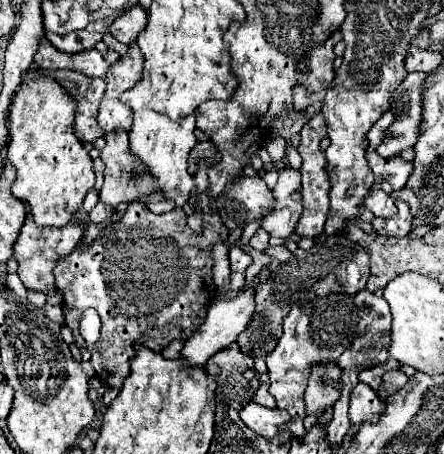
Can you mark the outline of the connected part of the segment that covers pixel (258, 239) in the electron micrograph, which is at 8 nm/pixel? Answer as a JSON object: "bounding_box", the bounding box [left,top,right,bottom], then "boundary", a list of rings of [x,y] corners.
{"bounding_box":[249,230,269,250],"boundary":[[[259,230],[253,234],[253,238],[249,240],[249,246],[255,250],[265,250],[269,244],[269,234],[265,234],[265,230]]]}

